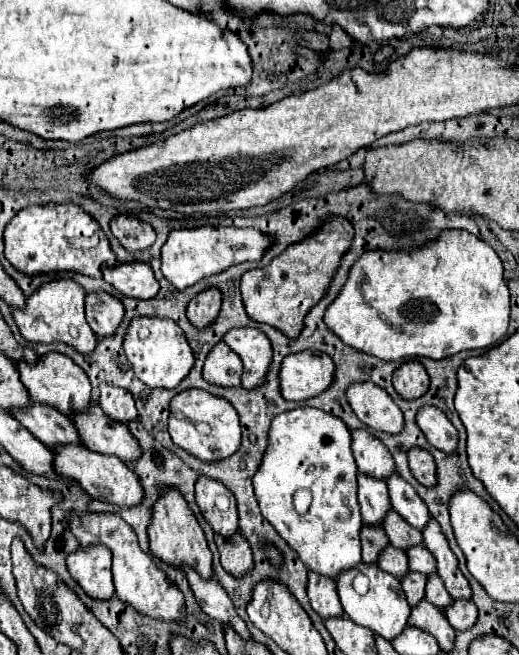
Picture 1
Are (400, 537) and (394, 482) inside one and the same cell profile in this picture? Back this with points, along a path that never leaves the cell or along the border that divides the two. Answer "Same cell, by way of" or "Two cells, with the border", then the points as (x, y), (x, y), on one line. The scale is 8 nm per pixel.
Two cells, with the border (391, 509), (398, 512), (408, 524), (421, 530)

